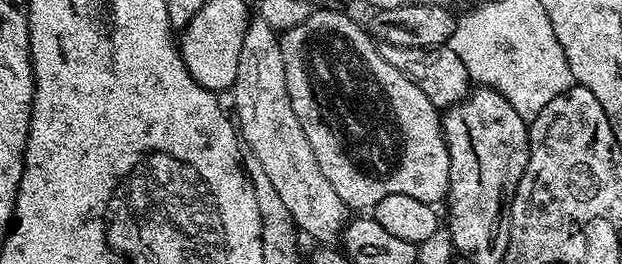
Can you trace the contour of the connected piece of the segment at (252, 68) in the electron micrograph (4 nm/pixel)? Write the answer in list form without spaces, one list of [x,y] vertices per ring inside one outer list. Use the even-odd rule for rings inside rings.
[[[258,17],[249,22],[246,37],[242,37],[242,53],[238,53],[238,73],[230,88],[231,95],[233,101],[236,102],[234,119],[238,124],[238,134],[250,145],[255,156],[262,161],[262,166],[267,176],[270,177],[271,184],[282,197],[282,202],[292,214],[297,228],[303,234],[305,231],[310,238],[316,239],[312,241],[317,244],[335,244],[341,238],[346,226],[346,220],[350,215],[349,208],[342,201],[342,197],[338,197],[338,193],[334,193],[334,185],[330,185],[330,181],[326,181],[322,169],[318,169],[314,149],[310,149],[310,141],[306,141],[306,133],[302,129],[298,117],[294,117],[294,109],[290,105],[290,93],[286,93],[286,71],[282,65],[278,32],[270,29],[270,25],[266,25],[266,21],[262,21]]]

